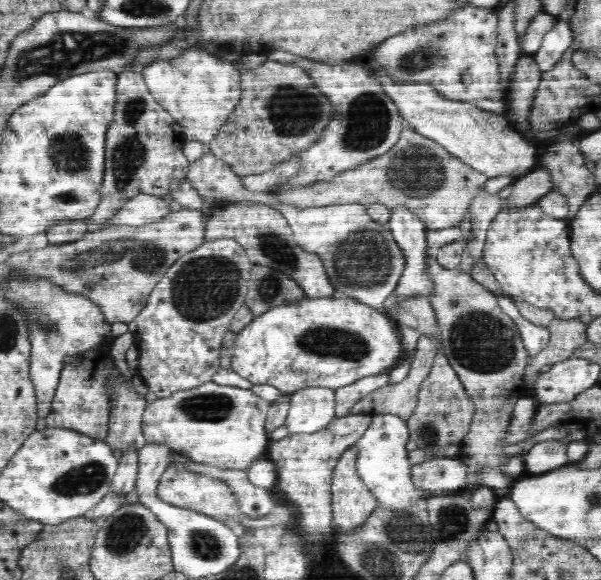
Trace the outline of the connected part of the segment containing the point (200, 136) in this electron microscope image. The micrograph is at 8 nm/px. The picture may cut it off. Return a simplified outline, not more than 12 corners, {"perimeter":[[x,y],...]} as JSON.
{"perimeter":[[190,50],[154,60],[146,87],[208,144],[241,97],[241,71]]}

